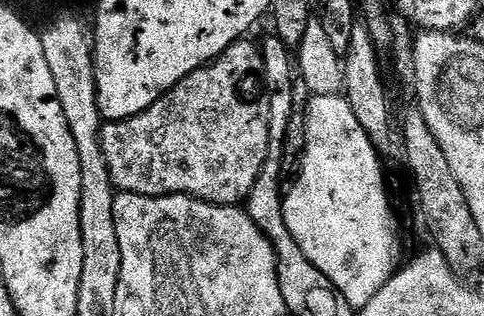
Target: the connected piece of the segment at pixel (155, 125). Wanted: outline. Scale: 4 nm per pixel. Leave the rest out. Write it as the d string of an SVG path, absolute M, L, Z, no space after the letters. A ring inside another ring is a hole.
M241 39L235 41L231 47L214 61L209 61L201 69L196 69L186 79L169 89L163 97L158 98L149 109L142 111L137 117L128 121L110 121L100 130L101 151L104 153L105 161L112 176L112 184L121 193L137 193L143 197L168 197L172 193L184 193L188 197L196 197L200 201L209 201L211 205L235 205L247 202L255 181L259 179L266 163L268 144L270 143L270 99L264 88L263 55L261 46L255 41Z

